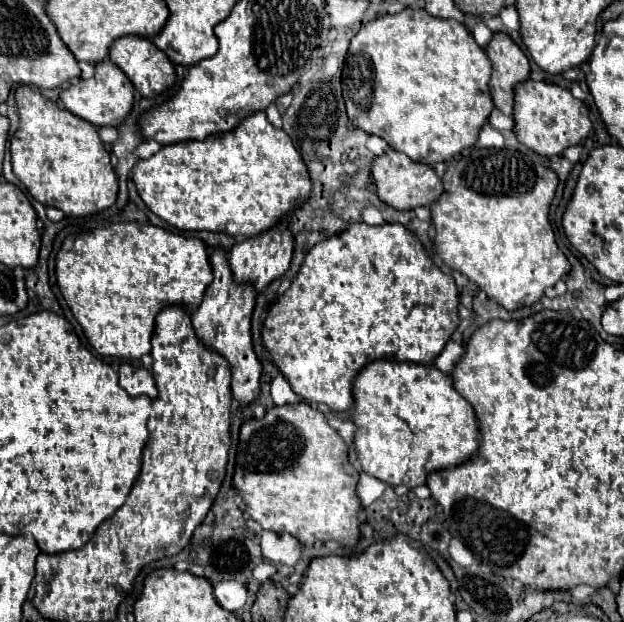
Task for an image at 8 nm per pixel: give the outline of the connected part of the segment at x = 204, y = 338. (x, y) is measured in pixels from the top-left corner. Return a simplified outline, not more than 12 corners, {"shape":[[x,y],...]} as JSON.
{"shape":[[224,247],[192,313],[200,341],[232,365],[244,407],[260,395],[252,349],[256,289],[234,281]]}

